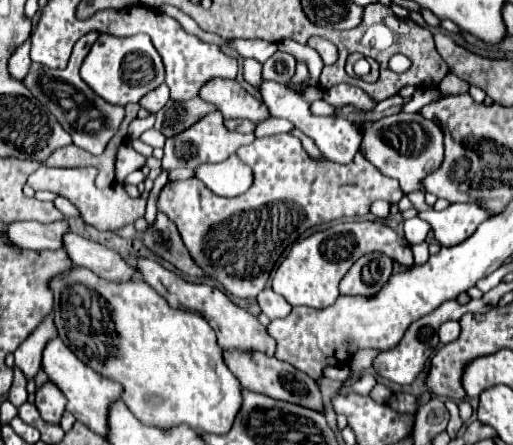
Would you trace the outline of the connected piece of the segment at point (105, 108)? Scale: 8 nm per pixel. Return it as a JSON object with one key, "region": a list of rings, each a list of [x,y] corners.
{"region":[[[91,30],[77,40],[73,54],[71,54],[71,60],[69,60],[65,70],[49,70],[37,62],[31,62],[31,68],[29,68],[27,76],[23,78],[23,84],[31,90],[31,94],[41,104],[45,104],[45,108],[49,108],[49,112],[57,118],[57,122],[71,134],[73,144],[91,152],[91,154],[103,152],[105,144],[115,134],[115,130],[119,128],[119,124],[125,116],[123,106],[115,106],[115,104],[109,104],[107,100],[101,100],[79,76],[81,60],[89,52],[89,48],[97,40],[97,36],[99,36],[99,32]]]}

